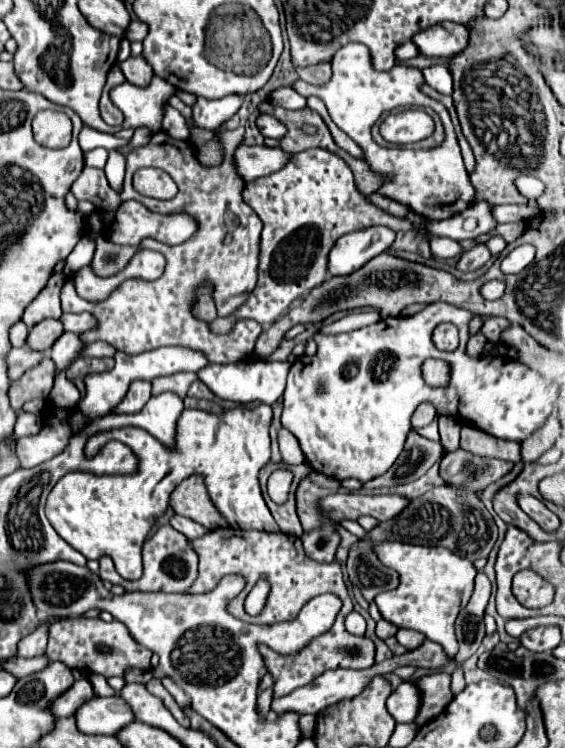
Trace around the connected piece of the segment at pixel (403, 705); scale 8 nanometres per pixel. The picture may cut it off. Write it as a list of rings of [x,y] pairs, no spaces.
[[[404,681],[388,697],[388,711],[398,723],[410,723],[416,719],[422,705],[422,691],[414,681]]]

